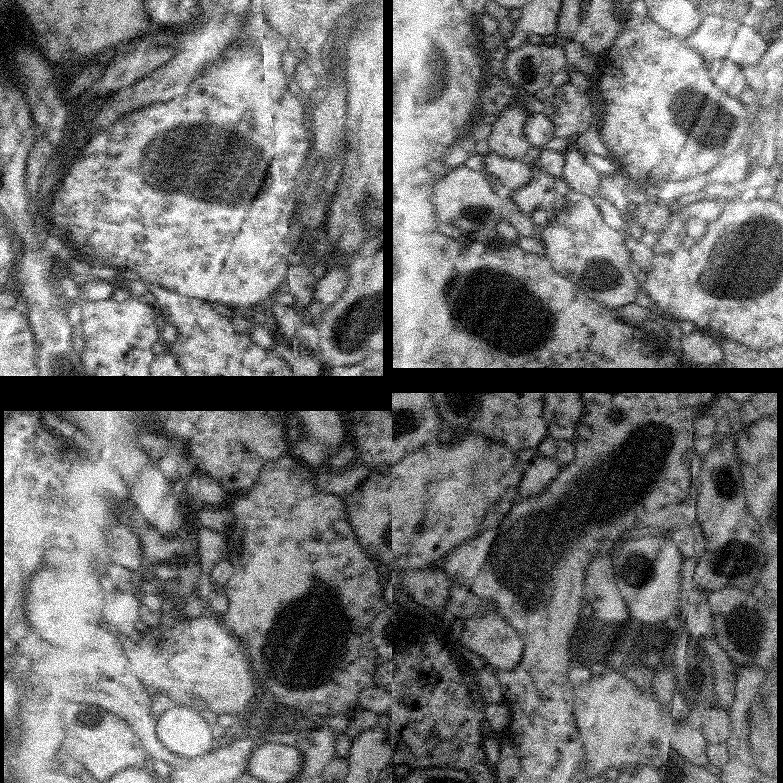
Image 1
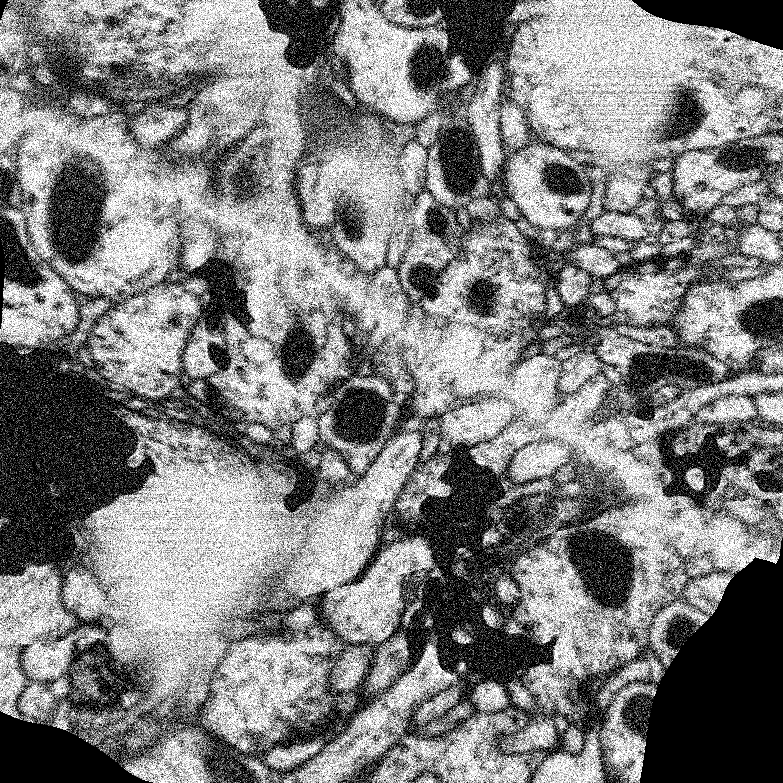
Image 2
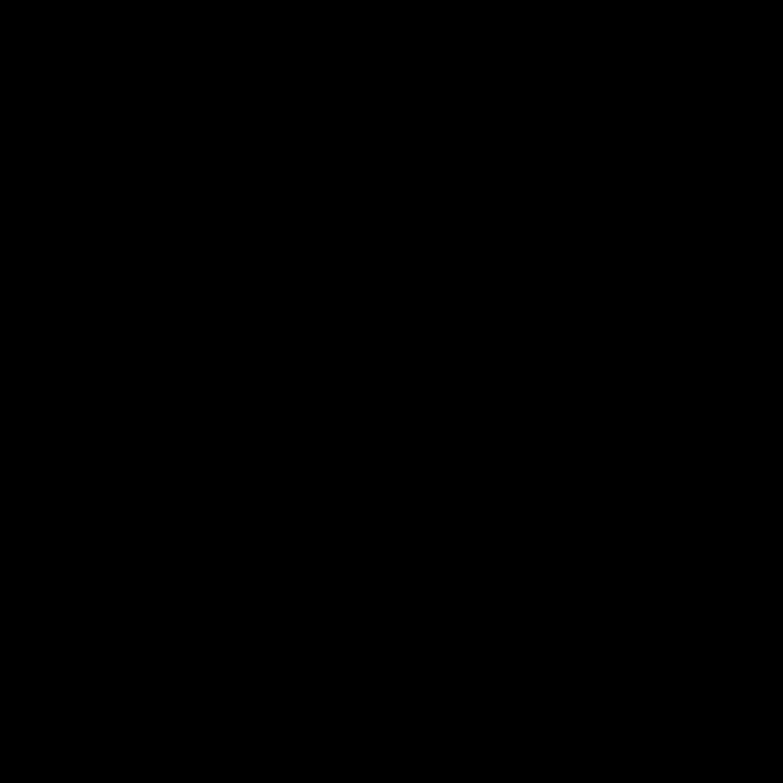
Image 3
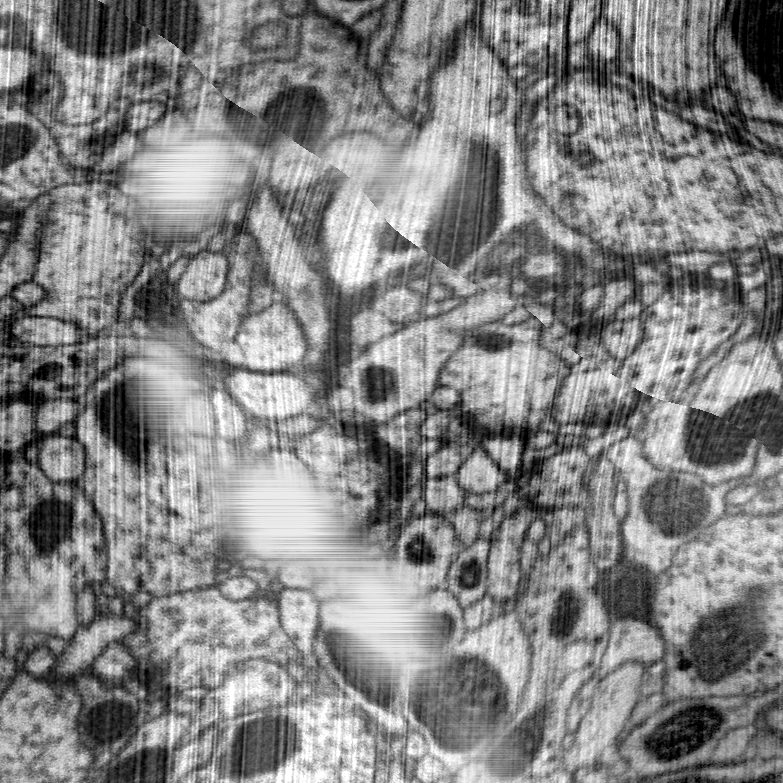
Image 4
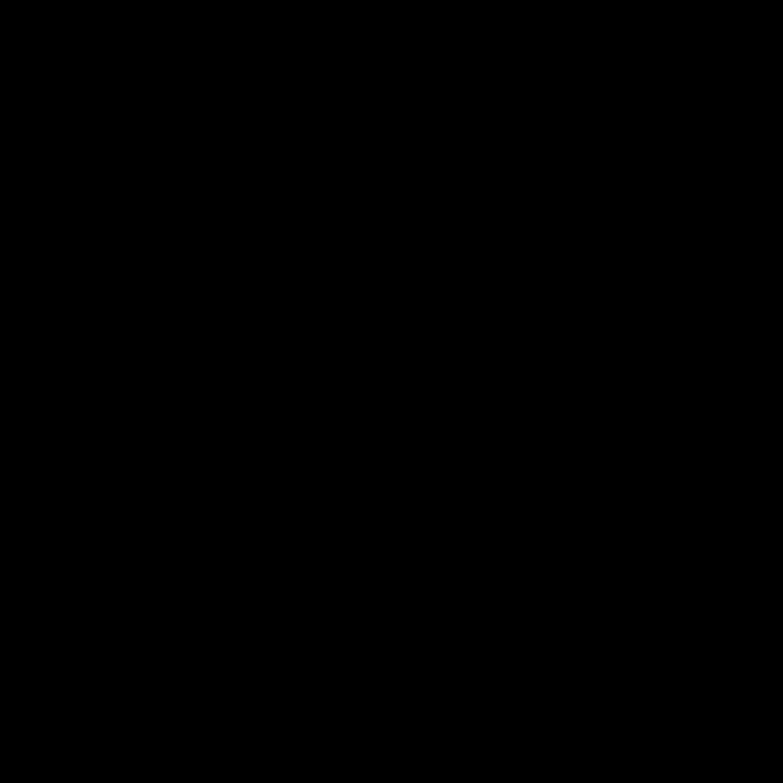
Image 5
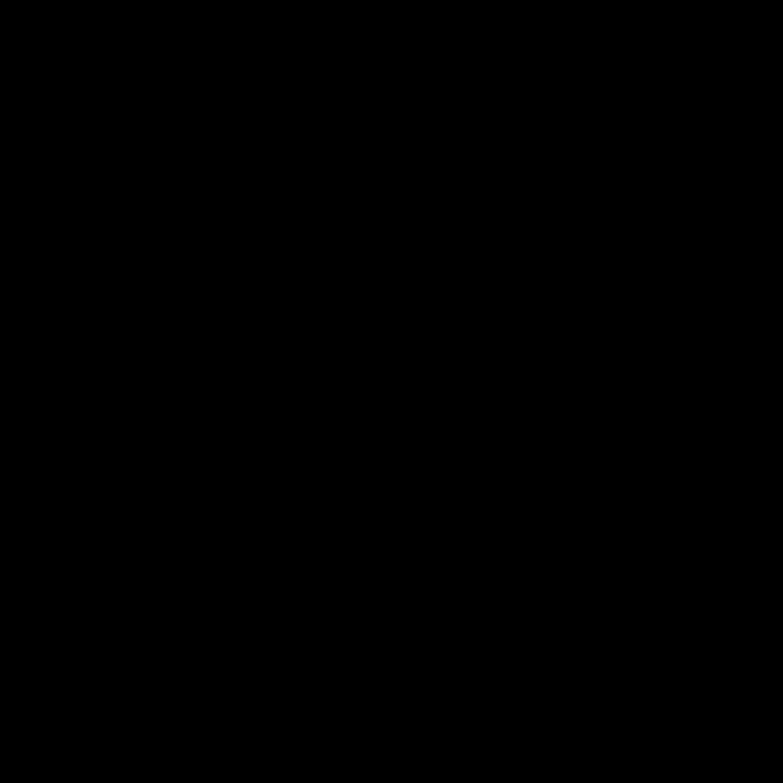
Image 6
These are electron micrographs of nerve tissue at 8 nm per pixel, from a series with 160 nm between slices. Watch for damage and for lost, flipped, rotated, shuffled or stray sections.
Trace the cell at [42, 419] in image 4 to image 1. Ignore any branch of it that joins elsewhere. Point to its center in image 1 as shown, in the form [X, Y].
[673, 13]

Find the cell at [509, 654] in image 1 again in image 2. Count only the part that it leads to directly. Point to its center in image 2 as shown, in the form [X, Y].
[228, 108]

